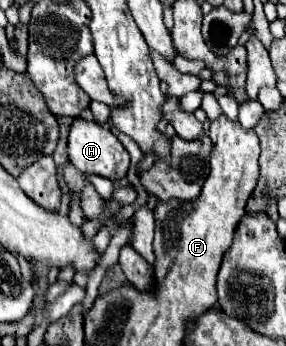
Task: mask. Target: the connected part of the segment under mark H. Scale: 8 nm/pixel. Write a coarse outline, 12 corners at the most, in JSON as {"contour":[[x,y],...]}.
{"contour":[[76,118],[68,158],[80,172],[122,180],[130,156],[108,128]]}

